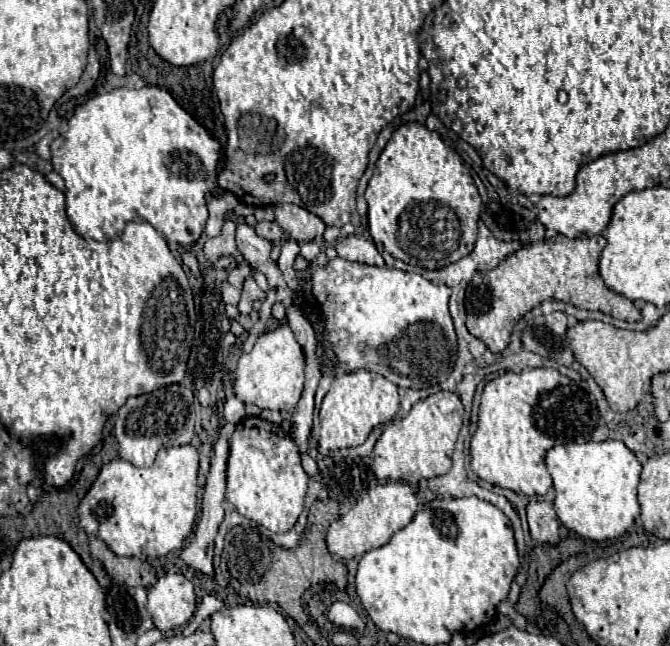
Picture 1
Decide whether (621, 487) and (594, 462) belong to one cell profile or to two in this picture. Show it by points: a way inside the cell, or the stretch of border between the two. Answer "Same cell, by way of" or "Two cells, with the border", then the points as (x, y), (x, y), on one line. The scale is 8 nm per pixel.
Same cell, by way of (608, 466)

